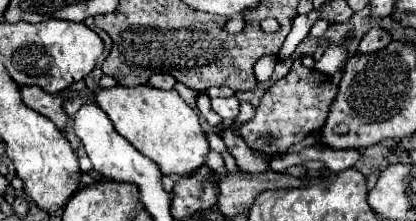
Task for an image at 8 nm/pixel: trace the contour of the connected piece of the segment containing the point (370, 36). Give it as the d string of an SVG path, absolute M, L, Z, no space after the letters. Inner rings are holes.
M371 28L359 42L359 50L363 54L369 54L369 52L377 52L381 48L385 48L387 44L391 42L391 34L383 28Z

